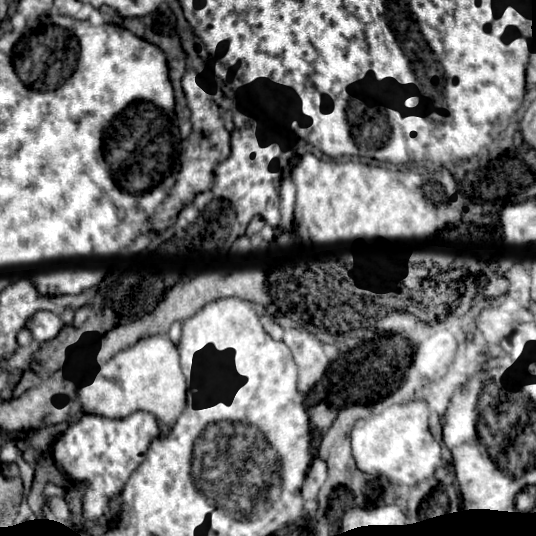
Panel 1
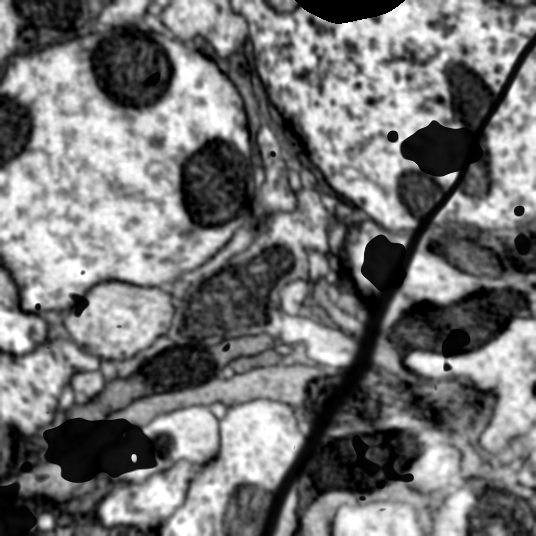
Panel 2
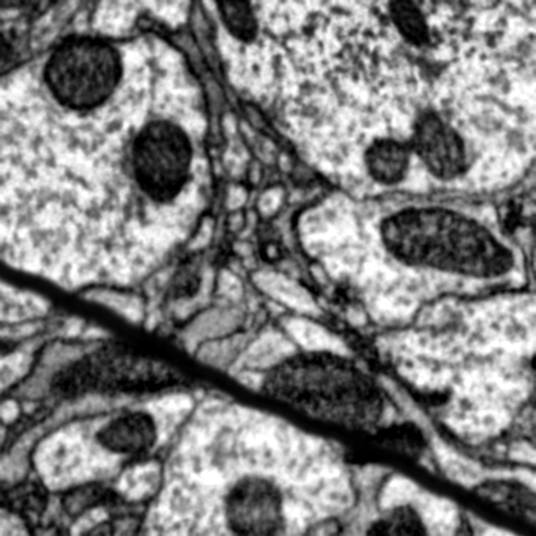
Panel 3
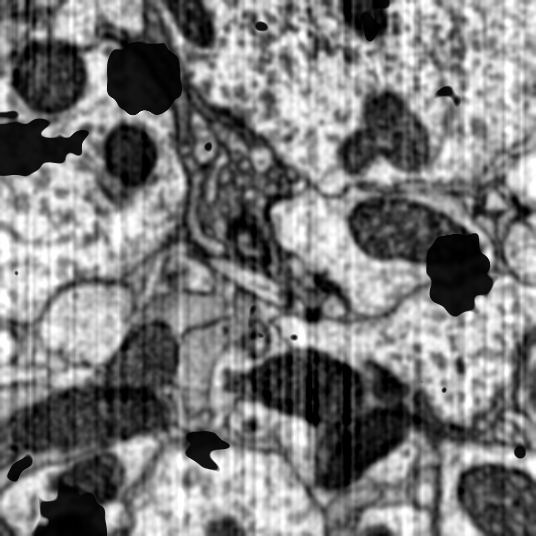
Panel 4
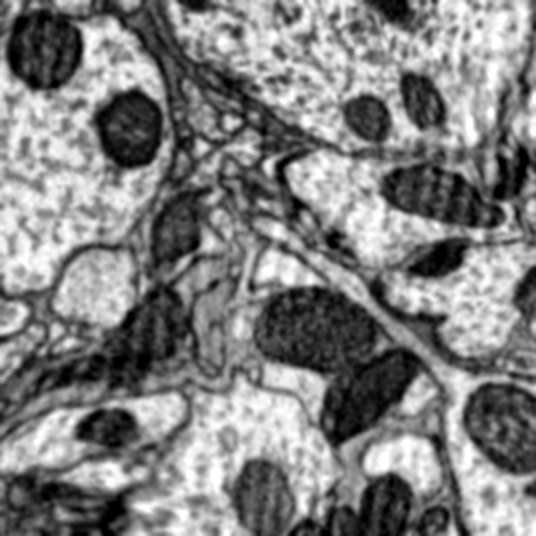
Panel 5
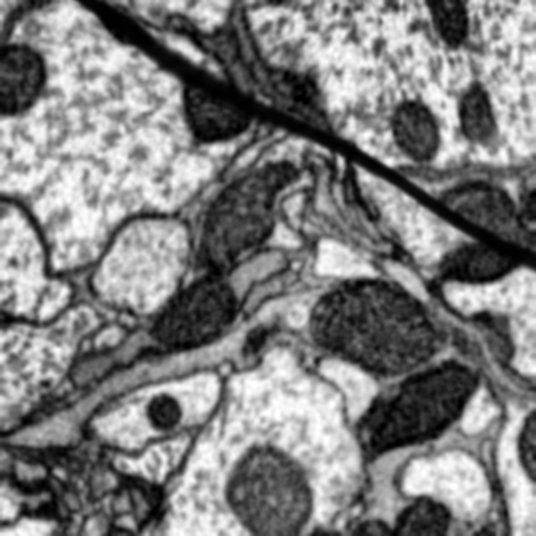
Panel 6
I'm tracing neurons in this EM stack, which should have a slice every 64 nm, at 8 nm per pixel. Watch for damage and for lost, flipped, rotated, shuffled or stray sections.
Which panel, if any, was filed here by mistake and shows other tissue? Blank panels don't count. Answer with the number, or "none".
none

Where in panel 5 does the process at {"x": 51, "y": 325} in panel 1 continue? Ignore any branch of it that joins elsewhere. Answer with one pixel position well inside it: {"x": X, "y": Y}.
{"x": 68, "y": 343}

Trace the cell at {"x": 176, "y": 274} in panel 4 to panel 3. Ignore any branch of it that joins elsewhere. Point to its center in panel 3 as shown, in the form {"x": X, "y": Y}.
{"x": 229, "y": 287}

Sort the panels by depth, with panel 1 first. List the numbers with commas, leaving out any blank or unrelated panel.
1, 2, 6, 5, 3, 4

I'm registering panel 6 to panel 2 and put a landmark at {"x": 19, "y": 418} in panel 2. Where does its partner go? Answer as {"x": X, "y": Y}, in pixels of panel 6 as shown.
{"x": 35, "y": 377}

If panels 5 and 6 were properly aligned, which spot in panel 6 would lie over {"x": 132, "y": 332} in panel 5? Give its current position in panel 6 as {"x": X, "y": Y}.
{"x": 179, "y": 314}

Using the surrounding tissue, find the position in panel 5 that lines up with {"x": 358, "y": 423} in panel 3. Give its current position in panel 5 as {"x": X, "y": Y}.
{"x": 349, "y": 353}

